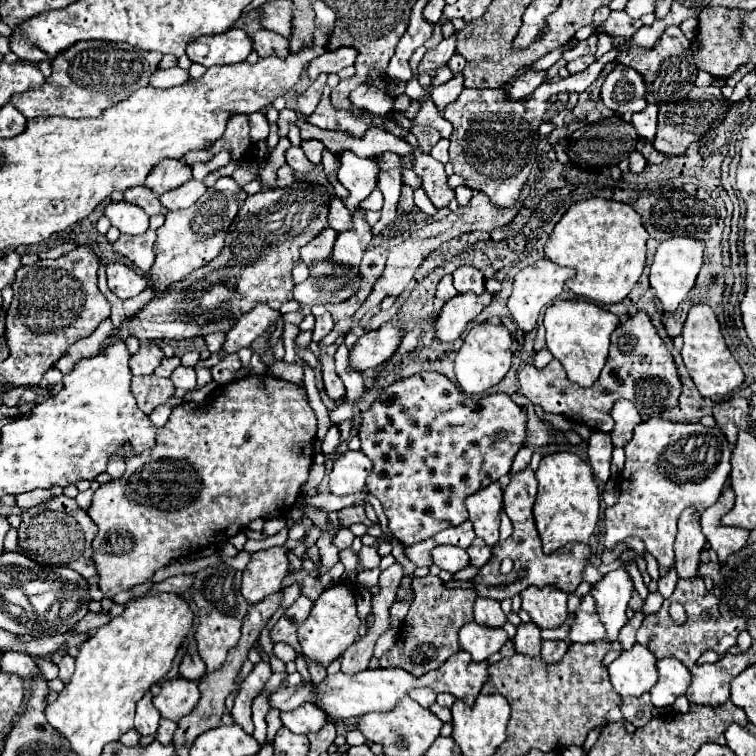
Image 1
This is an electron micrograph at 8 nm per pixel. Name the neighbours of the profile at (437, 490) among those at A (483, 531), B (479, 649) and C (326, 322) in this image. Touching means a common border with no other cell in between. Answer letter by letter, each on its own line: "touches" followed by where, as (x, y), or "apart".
A: touches (472, 493)
B: apart
C: apart

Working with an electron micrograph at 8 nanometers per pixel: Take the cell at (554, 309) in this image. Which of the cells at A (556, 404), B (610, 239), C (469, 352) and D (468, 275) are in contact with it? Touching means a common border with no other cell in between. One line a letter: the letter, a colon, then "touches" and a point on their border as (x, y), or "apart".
A: touches (601, 368)
B: touches (592, 301)
C: apart
D: apart

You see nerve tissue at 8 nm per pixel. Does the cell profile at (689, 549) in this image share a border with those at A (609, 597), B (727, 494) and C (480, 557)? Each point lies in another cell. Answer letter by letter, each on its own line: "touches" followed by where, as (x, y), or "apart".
A: apart
B: touches (701, 528)
C: apart

